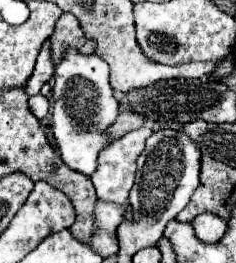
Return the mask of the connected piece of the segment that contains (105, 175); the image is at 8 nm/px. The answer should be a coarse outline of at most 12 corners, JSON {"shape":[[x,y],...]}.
{"shape":[[134,129],[98,155],[98,199],[126,207],[136,159],[154,131]]}

